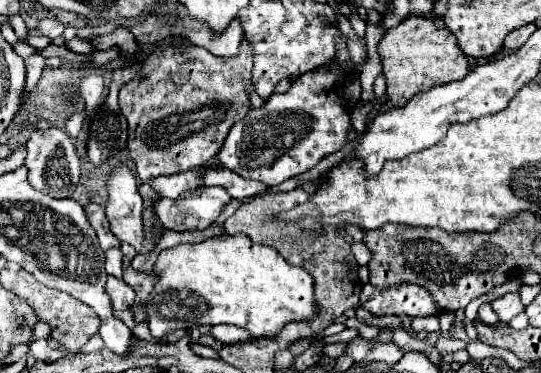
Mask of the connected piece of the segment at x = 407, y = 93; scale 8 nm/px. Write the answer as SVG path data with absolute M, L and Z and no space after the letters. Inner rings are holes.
M423 16L405 18L395 26L395 30L389 30L381 38L377 50L383 64L383 76L387 80L387 96L393 106L405 106L411 96L451 80L461 80L469 72L469 60L459 50L455 36L435 20Z

